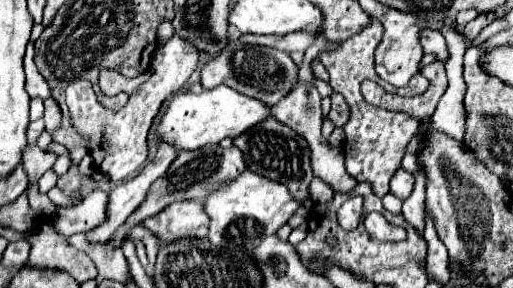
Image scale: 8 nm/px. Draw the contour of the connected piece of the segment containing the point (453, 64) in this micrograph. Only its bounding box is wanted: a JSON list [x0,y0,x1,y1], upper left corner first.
[419,20,467,142]

